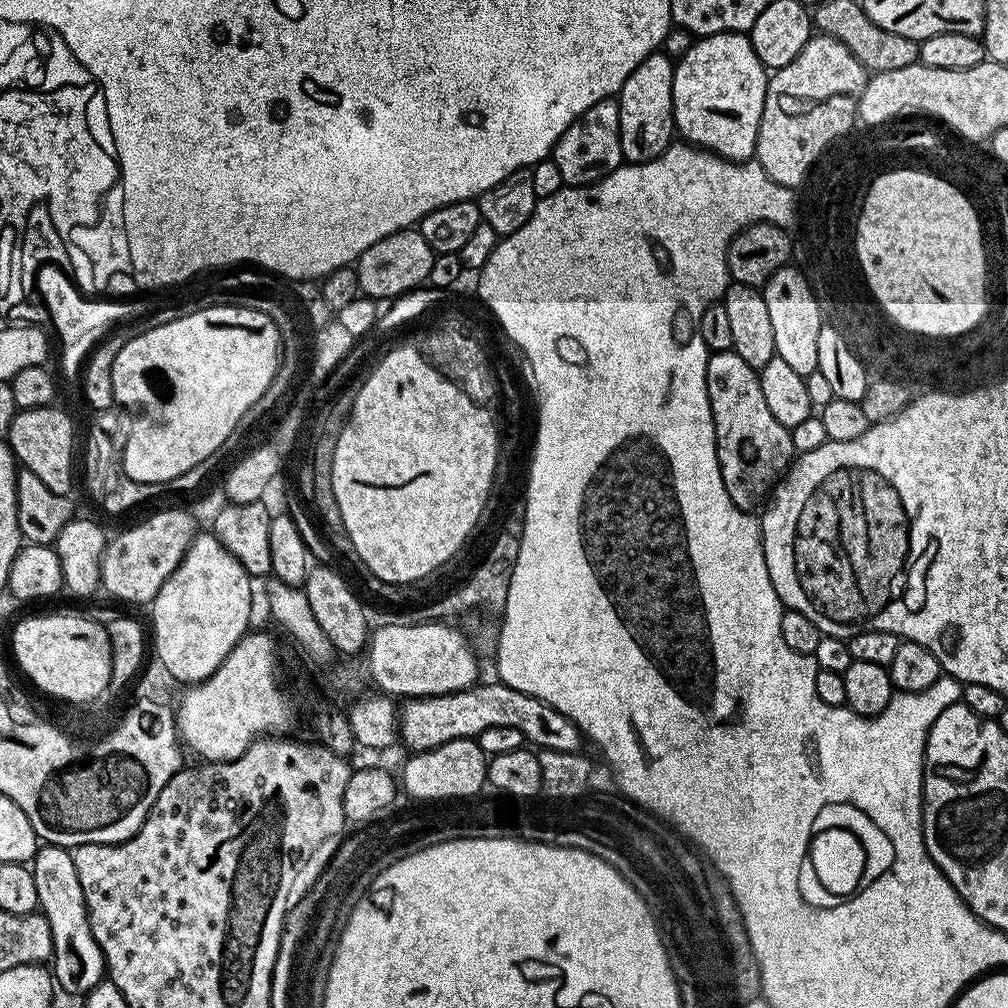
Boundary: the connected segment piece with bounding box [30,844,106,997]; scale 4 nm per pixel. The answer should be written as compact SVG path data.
M44 844L30 867L34 874L34 887L38 890L38 908L48 919L52 934L50 971L62 990L83 997L105 980L106 969L102 950L98 942L94 942L94 934L90 930L82 882L78 882L72 852L57 844Z

